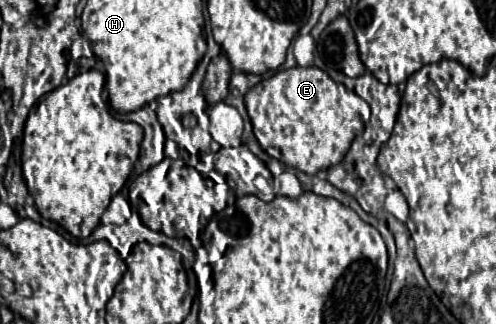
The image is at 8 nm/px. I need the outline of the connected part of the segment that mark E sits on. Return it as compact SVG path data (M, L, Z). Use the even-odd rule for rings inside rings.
M292 67L278 71L252 87L246 97L246 109L260 147L280 163L316 175L338 165L352 141L362 135L371 109L354 91L332 81L318 67Z

